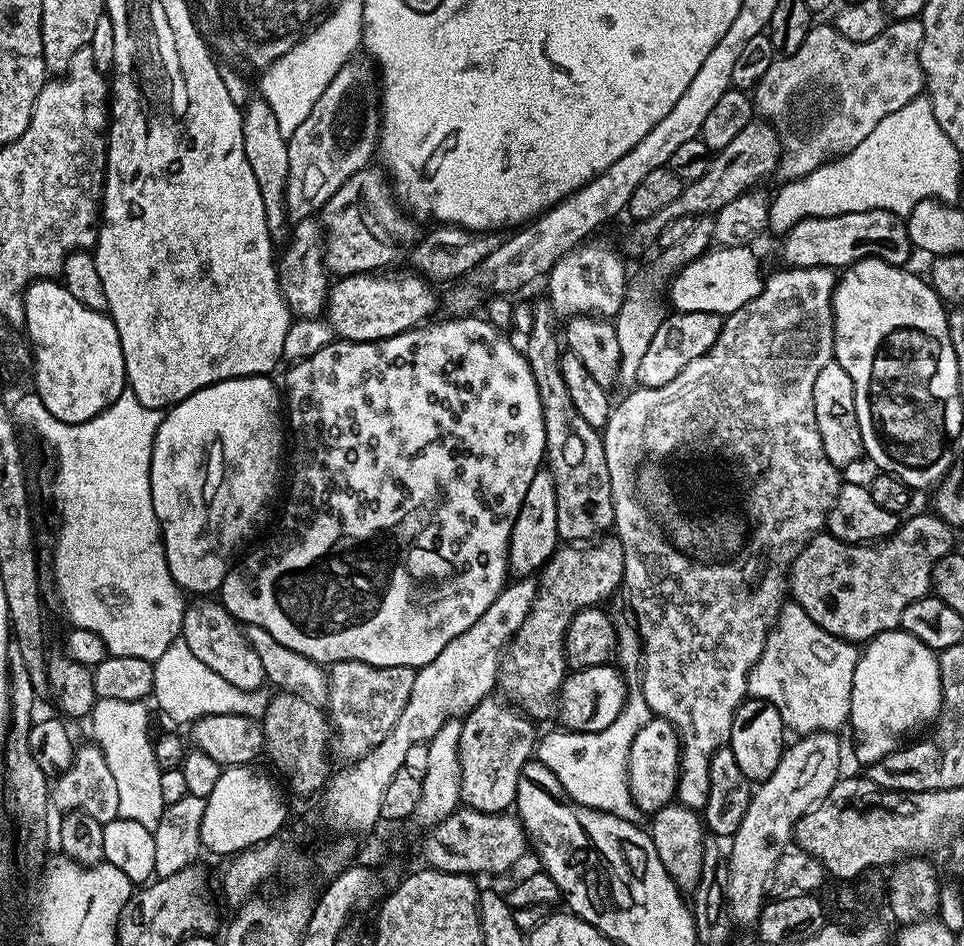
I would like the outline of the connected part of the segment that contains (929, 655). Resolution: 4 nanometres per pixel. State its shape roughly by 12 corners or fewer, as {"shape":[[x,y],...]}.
{"shape":[[903,630],[863,645],[848,724],[886,758],[943,705],[938,655]]}

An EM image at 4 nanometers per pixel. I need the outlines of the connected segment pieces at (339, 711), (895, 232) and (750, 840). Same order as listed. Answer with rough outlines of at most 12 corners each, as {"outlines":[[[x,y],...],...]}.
{"outlines":[[[327,669],[334,752],[360,760],[400,721],[417,669]],[[862,210],[783,233],[789,268],[843,270],[873,256],[907,265],[901,217]],[[836,732],[787,745],[730,838],[733,921],[760,919],[796,821],[842,779]]]}

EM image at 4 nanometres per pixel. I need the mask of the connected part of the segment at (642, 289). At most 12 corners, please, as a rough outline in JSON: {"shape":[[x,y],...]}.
{"shape":[[711,215],[697,216],[678,242],[660,248],[629,283],[614,317],[621,385],[638,365],[658,326],[670,281],[716,235]]}

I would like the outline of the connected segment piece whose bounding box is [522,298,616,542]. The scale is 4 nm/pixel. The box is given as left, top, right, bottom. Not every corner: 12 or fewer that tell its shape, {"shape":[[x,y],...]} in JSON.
{"shape":[[532,304],[523,341],[546,422],[558,534],[615,525],[603,435],[562,379],[558,317]]}

